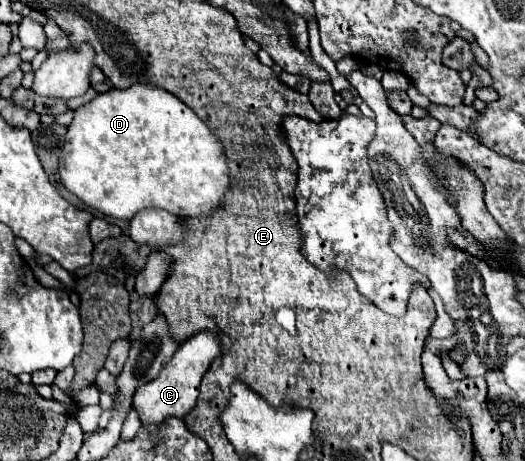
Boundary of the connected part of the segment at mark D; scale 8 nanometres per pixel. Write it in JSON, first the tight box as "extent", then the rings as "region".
{"extent":[59,84,229,220],"region":[[[133,84],[125,90],[117,90],[117,88],[111,88],[103,94],[97,94],[91,102],[79,106],[75,110],[75,118],[73,122],[69,124],[67,128],[67,136],[65,136],[65,146],[63,146],[63,152],[61,152],[61,158],[59,158],[59,176],[61,176],[61,182],[63,186],[73,192],[81,202],[85,202],[87,206],[103,212],[105,216],[111,216],[111,218],[119,218],[119,220],[131,220],[137,212],[145,210],[145,208],[163,208],[171,214],[177,214],[179,218],[187,218],[187,216],[201,216],[201,214],[209,214],[215,206],[219,206],[219,202],[223,200],[225,192],[229,190],[229,164],[225,160],[225,154],[223,154],[223,146],[221,142],[215,138],[215,134],[207,128],[205,122],[199,120],[199,116],[189,108],[185,106],[177,96],[161,90],[159,86],[149,86],[149,84]]]}

